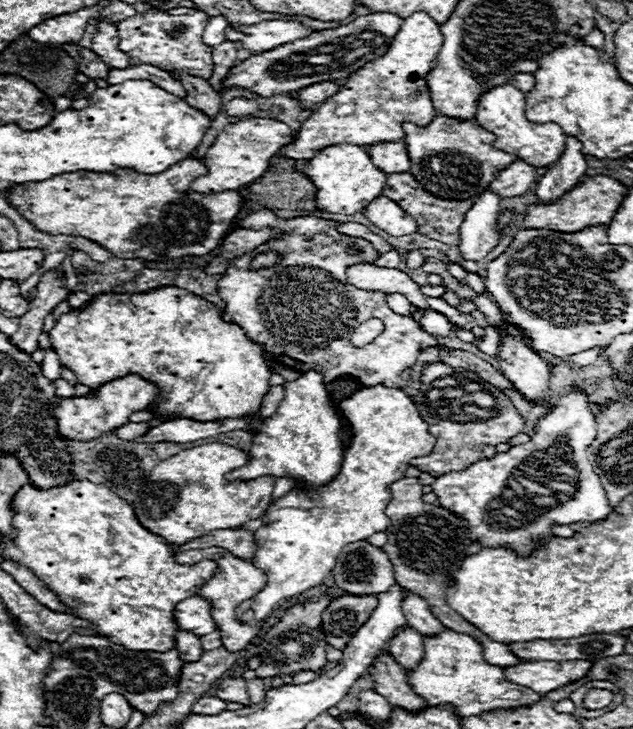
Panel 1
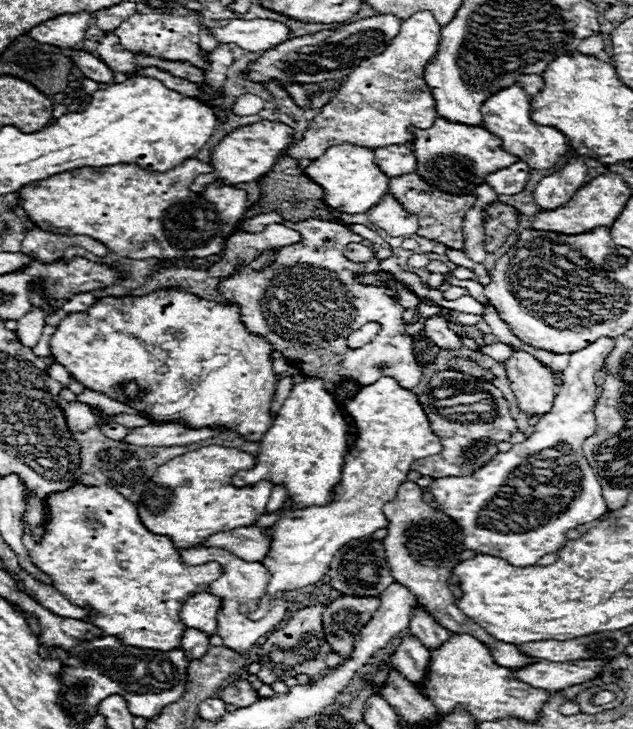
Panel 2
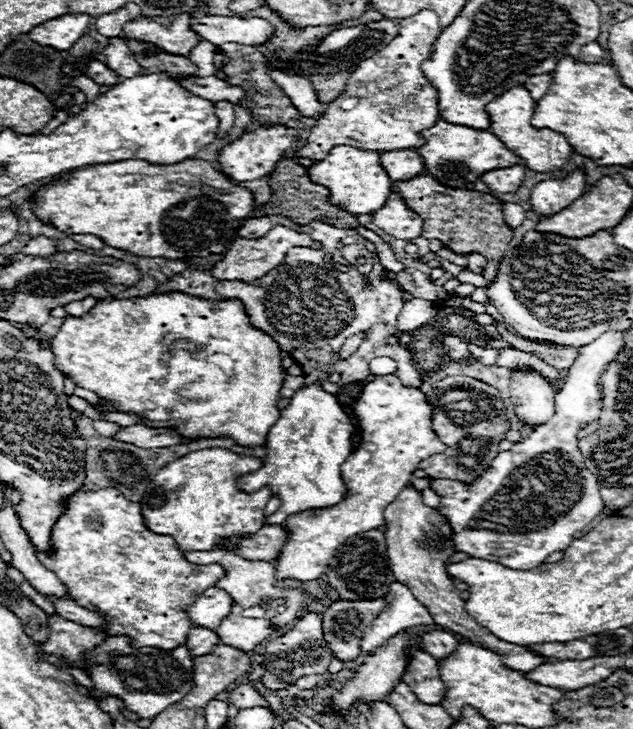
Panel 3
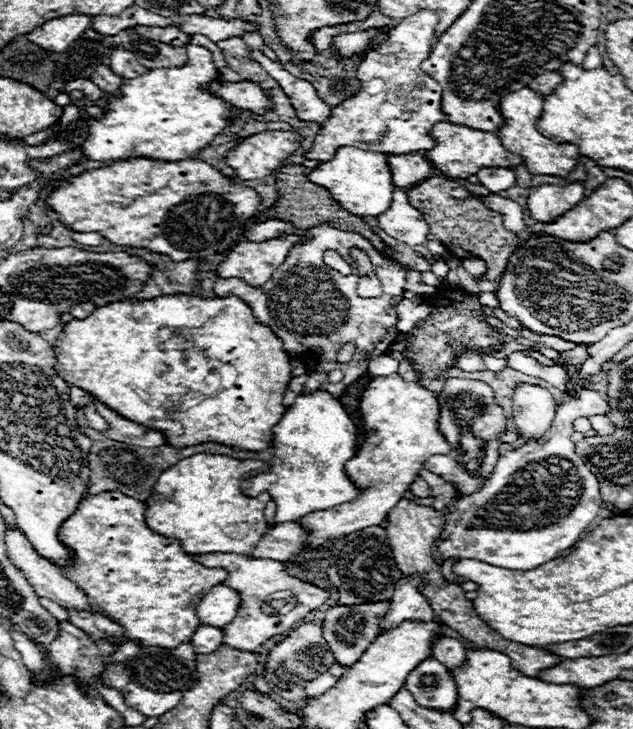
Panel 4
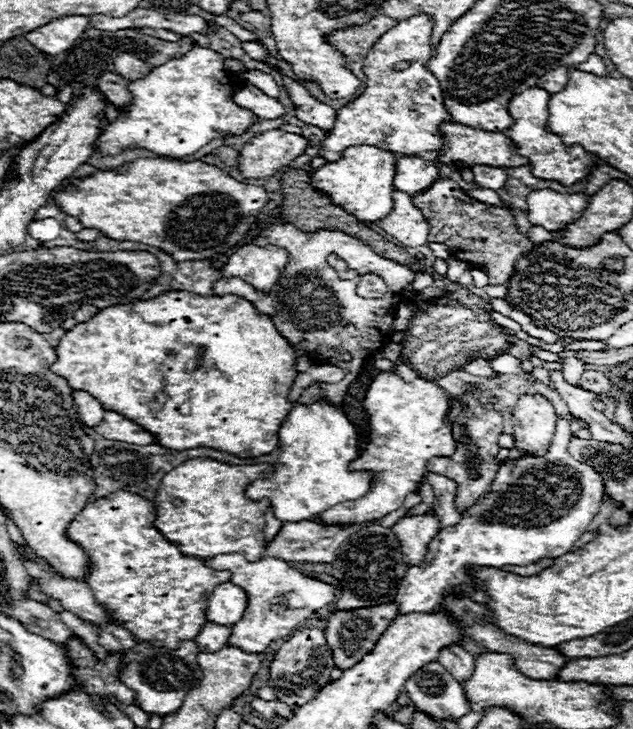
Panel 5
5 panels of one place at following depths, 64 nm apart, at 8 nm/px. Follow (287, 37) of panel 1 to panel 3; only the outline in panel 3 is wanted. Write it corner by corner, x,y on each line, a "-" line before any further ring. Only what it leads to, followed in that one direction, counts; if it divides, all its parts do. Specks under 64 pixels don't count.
202,16
192,18
192,28
214,46
222,46
226,42
238,42
244,46
260,46
268,44
274,28
264,18
238,18
238,16

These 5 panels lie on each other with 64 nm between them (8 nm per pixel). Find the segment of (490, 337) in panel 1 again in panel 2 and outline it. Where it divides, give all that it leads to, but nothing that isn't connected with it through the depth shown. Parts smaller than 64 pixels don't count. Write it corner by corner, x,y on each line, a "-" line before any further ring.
496,342
496,344
488,344
488,346
484,346
484,348
480,348
484,354
488,354
488,356
492,356
494,360
498,360
500,364
506,360
506,356
510,356
510,346
506,346
506,344
502,344
502,342

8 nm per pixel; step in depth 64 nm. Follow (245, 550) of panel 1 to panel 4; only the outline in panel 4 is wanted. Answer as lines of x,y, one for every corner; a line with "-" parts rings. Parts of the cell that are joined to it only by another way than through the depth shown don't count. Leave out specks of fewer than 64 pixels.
296,522
274,524
262,534
262,540
256,544
252,558
270,558
286,562
292,556
300,558
300,548
308,534

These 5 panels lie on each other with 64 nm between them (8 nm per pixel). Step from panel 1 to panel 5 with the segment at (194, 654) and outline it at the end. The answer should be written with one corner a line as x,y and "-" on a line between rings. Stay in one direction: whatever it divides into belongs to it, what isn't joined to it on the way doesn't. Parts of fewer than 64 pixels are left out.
206,624
206,628
202,628
202,632
194,638
194,642
198,644
200,652
218,652
222,646
228,644
232,628
218,628
216,624

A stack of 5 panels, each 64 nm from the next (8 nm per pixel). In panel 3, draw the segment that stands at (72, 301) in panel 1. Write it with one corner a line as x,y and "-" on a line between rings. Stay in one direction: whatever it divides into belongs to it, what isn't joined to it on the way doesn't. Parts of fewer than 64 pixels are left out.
86,296
84,300
76,300
76,302
72,302
72,304
66,304
64,310
66,310
70,316
84,316
84,314
90,312
90,308
94,308
94,304
96,304
96,300
94,300
92,296

